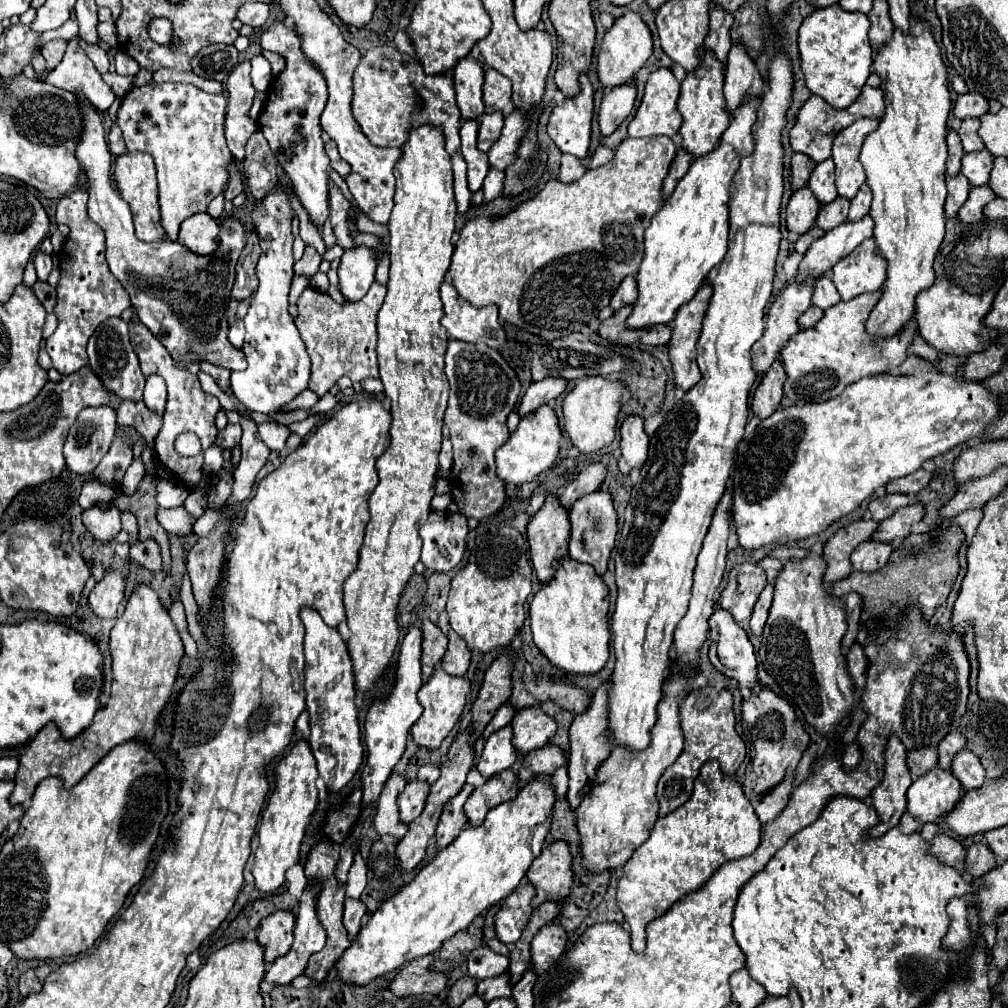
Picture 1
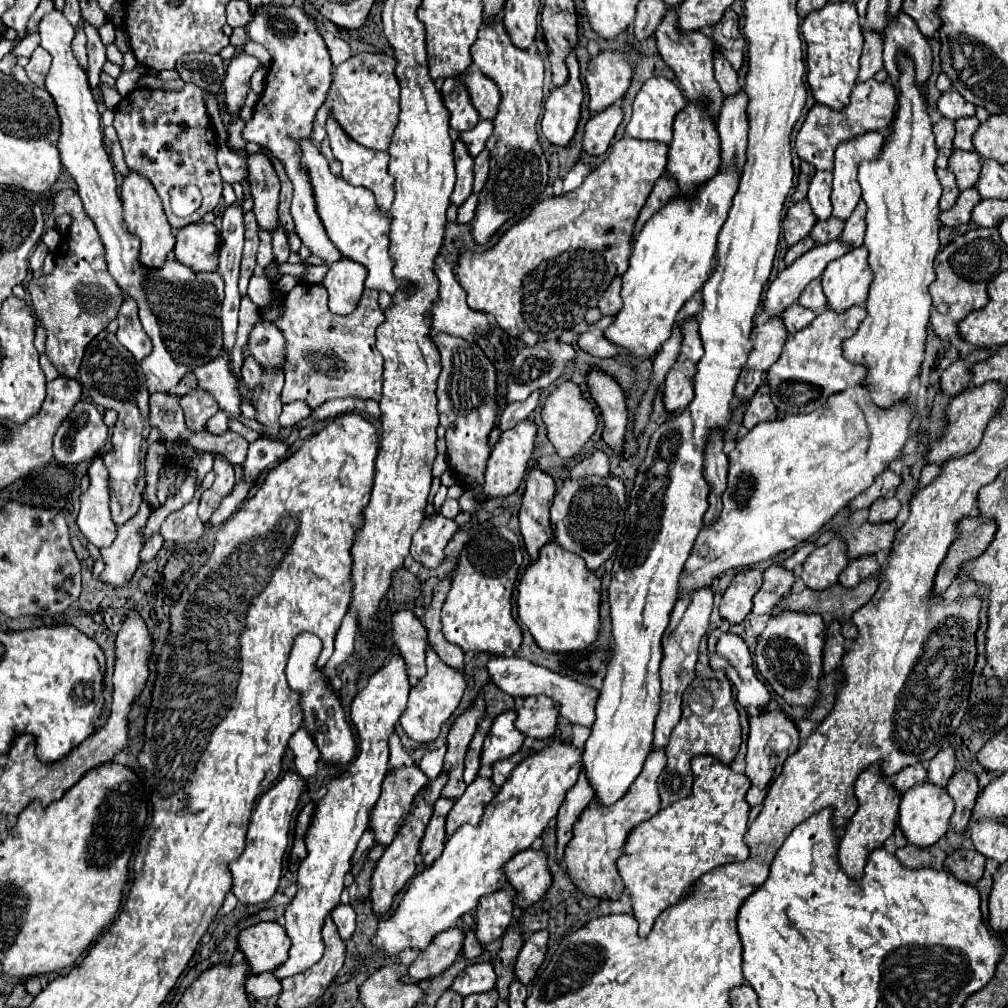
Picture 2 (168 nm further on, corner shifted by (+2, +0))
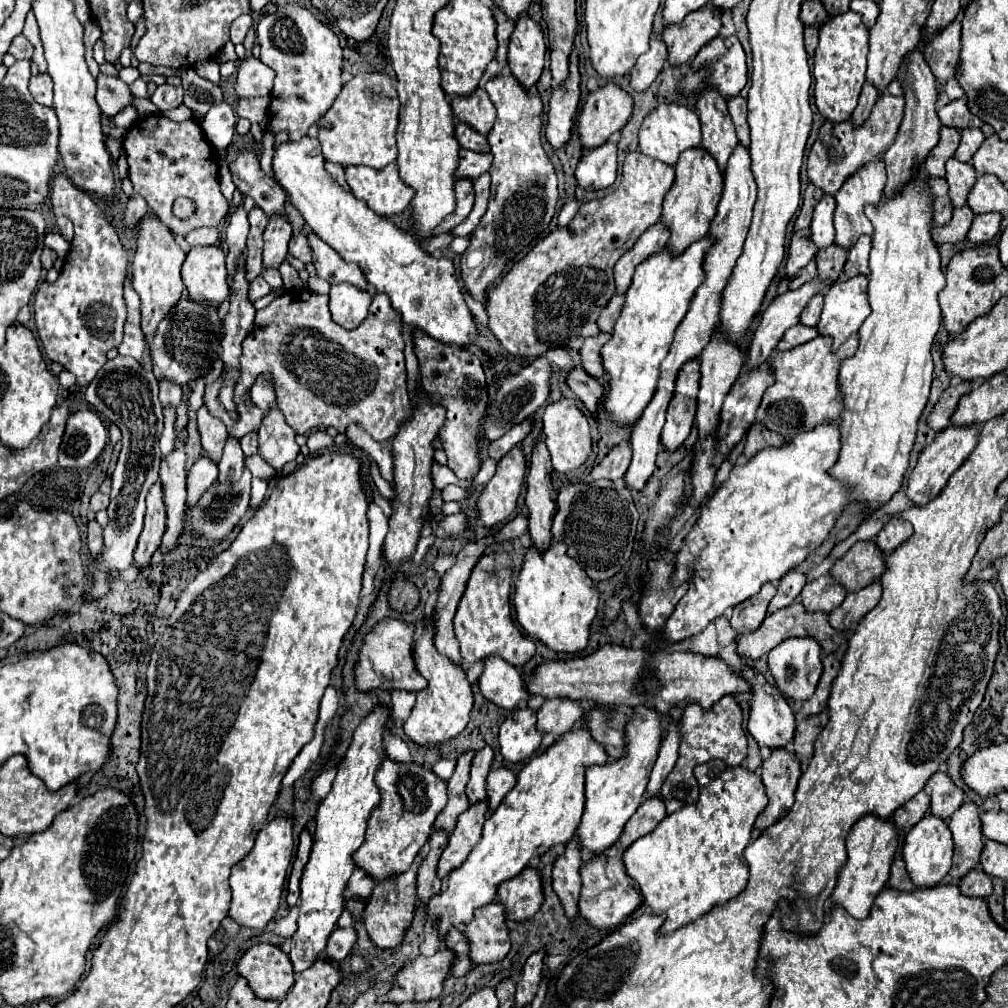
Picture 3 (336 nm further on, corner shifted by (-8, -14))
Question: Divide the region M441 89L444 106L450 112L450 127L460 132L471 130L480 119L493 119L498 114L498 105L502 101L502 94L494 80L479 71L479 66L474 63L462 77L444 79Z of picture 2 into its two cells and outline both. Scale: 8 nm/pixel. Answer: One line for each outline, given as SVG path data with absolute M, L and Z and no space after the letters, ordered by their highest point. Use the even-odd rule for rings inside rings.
M474 63L468 72L462 76L470 94L471 103L483 120L493 119L498 114L498 105L502 101L502 94L494 80L479 71L479 66Z
M462 77L444 79L441 89L444 106L450 112L450 127L460 132L471 130L480 121L480 115L471 103L470 94Z

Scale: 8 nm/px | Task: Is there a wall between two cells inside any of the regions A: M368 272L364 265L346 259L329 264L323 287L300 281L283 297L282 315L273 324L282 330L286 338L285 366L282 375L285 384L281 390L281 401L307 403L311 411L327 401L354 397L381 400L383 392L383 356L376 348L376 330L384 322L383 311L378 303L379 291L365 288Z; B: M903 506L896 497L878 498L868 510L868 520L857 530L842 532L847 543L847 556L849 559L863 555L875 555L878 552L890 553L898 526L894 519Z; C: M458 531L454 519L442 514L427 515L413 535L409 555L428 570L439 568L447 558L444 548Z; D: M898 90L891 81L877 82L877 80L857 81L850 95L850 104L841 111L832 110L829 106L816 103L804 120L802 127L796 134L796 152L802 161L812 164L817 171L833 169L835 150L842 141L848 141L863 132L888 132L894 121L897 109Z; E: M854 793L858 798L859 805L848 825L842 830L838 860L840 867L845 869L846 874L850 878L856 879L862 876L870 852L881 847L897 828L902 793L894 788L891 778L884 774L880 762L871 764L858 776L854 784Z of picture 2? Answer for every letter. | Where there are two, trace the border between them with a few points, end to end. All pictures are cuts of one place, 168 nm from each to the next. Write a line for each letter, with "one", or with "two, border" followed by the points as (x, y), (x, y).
A: two, border (324, 286), (327, 305), (332, 311), (339, 314), (345, 314), (354, 309), (365, 288)
B: two, border (867, 521), (871, 523), (893, 521)
C: one
D: one
E: one

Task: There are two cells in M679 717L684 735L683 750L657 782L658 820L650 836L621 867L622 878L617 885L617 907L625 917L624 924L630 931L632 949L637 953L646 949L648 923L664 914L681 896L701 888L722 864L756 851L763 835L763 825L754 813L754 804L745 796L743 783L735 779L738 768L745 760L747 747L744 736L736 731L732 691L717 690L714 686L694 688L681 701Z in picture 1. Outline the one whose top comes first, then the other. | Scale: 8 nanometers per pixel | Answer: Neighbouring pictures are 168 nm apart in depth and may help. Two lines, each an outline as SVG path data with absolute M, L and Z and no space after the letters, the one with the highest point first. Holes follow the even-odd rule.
M714 686L694 688L681 701L679 717L684 735L683 750L657 782L656 796L659 802L659 817L666 816L688 801L693 791L694 781L704 762L716 759L724 774L735 777L747 754L744 736L739 735L736 731L737 723L732 691L717 690Z
M710 759L702 764L688 801L666 816L658 817L650 836L636 848L632 857L626 861L626 865L621 867L622 878L618 880L617 885L615 900L625 917L624 924L630 931L634 952L639 953L646 949L648 923L664 914L664 911L680 900L681 896L701 888L722 864L749 856L758 849L763 835L763 825L754 813L753 805L744 794L743 783L724 774L719 761Z

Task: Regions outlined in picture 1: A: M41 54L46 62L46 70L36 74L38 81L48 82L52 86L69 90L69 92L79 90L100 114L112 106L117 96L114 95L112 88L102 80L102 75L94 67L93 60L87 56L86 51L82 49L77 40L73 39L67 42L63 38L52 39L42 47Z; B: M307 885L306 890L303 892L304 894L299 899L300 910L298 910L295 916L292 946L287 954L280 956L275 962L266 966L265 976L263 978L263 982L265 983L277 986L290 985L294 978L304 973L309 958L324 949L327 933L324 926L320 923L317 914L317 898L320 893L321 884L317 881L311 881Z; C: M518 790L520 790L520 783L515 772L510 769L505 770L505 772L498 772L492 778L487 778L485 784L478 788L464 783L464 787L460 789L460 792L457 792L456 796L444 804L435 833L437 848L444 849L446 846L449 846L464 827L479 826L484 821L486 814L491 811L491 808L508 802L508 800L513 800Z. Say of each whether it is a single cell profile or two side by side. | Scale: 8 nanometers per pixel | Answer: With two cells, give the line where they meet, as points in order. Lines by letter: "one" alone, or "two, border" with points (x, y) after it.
A: two, border (67, 42), (62, 58), (48, 74), (45, 79), (46, 81)
B: one
C: two, border (475, 788), (462, 806), (462, 811), (469, 825)

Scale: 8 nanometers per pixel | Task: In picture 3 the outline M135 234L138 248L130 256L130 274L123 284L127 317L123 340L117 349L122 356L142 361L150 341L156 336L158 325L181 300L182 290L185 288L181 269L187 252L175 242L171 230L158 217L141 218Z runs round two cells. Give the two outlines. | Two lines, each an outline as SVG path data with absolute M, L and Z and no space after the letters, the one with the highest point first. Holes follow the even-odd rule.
M158 217L141 218L135 234L138 248L130 256L130 274L133 275L134 291L140 297L141 329L150 343L156 336L160 322L181 300L185 288L181 269L187 252L175 242L171 230Z
M127 275L123 284L123 298L127 306L127 317L123 329L123 340L118 346L118 353L142 361L149 342L141 329L140 297L133 288L133 275Z

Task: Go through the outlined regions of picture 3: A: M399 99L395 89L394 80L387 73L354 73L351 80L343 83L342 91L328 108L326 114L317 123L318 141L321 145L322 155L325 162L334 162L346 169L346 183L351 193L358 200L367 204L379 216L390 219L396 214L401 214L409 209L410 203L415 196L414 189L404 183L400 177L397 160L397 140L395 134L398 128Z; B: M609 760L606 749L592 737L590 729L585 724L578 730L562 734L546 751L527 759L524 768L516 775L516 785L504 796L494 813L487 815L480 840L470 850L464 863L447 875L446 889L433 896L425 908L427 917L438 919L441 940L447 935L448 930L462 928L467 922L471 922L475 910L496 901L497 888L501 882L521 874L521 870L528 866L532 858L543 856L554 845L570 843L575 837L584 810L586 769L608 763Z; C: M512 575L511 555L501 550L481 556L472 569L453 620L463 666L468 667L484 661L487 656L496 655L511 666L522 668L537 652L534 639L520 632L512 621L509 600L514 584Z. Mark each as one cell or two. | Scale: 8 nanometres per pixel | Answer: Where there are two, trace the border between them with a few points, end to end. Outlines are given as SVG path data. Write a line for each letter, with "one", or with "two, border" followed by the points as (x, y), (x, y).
A: two, border (394, 161), (379, 168), (361, 164), (350, 165), (347, 169)
B: one
C: one

